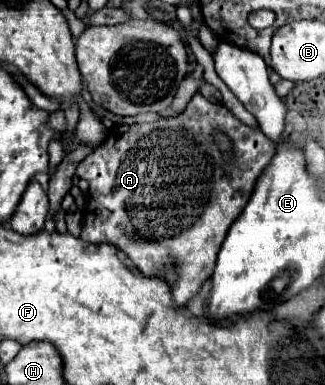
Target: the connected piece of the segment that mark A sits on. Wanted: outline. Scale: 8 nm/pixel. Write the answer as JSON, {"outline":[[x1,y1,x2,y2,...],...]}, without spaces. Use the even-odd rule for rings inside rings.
{"outline":[[194,94,188,108,174,118,160,118,152,124,114,126,108,132,106,140,98,148,94,148,94,152,88,154,76,170,80,178,88,180,88,194,92,198,86,208,80,238,90,244,108,242,120,248,146,276,162,274,172,290,174,304,186,306,188,300,198,294,202,284,212,274,218,250,232,222,248,204,258,176,276,154,274,146,276,144,260,130,242,124,222,104,212,104,200,94],[214,126,230,134,236,160,232,170,228,170,230,164,222,160,222,154,210,138,210,134,214,134]]}

